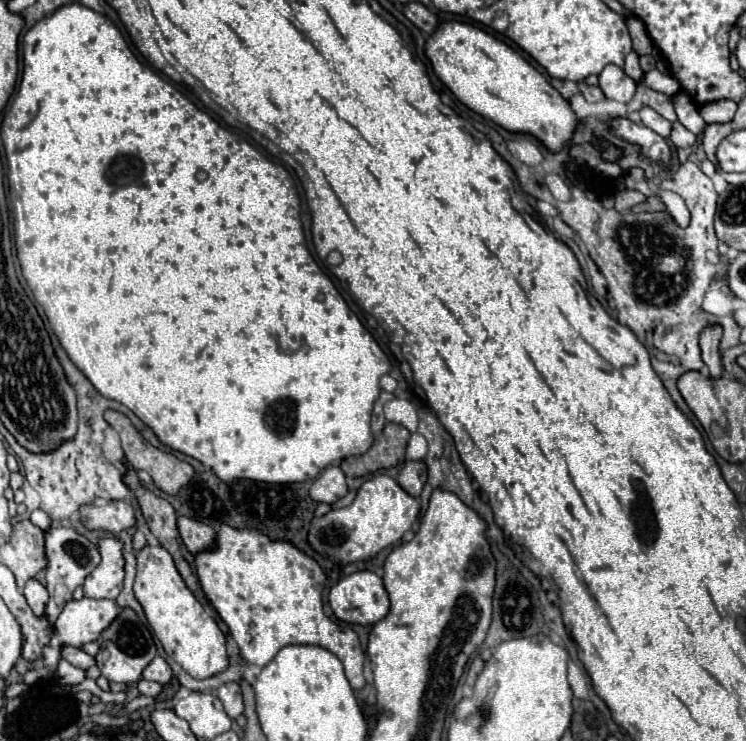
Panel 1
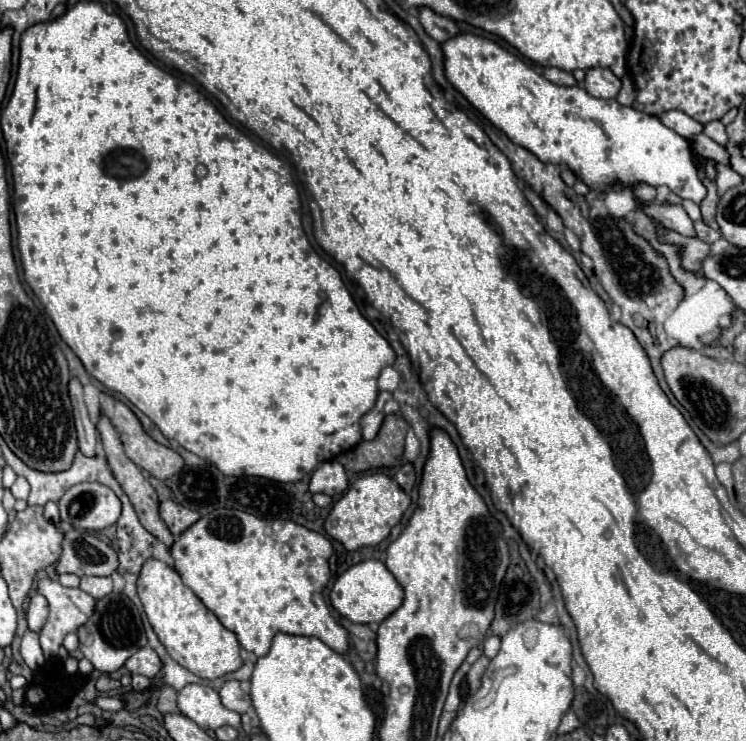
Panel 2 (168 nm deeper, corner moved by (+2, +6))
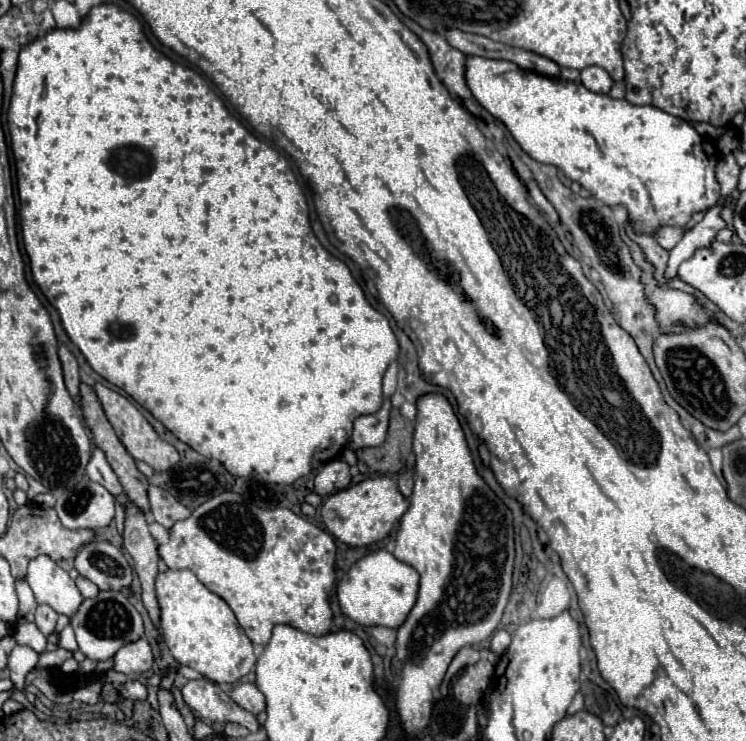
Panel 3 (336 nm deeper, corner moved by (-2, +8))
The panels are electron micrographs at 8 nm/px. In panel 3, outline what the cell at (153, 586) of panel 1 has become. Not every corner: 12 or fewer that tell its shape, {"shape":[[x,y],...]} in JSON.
{"shape":[[191,570],[157,576],[173,658],[217,684],[255,666],[229,604]]}

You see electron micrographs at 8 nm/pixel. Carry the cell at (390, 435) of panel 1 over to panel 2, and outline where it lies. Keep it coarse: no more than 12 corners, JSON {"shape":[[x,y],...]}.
{"shape":[[385,416],[375,440],[337,460],[353,472],[397,466],[407,422]]}

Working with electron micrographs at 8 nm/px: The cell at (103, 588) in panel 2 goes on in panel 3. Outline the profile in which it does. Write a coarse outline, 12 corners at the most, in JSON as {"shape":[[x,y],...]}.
{"shape":[[83,576],[75,580],[83,598],[95,598],[99,594],[91,580]]}

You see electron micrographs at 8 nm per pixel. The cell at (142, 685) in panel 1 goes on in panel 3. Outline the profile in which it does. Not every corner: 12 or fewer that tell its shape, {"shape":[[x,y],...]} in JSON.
{"shape":[[127,680],[119,694],[127,700],[145,700],[145,686]]}

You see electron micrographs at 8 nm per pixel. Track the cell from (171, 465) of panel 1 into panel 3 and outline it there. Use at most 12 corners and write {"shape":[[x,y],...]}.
{"shape":[[95,384],[107,420],[135,460],[155,472],[179,452],[125,396]]}

